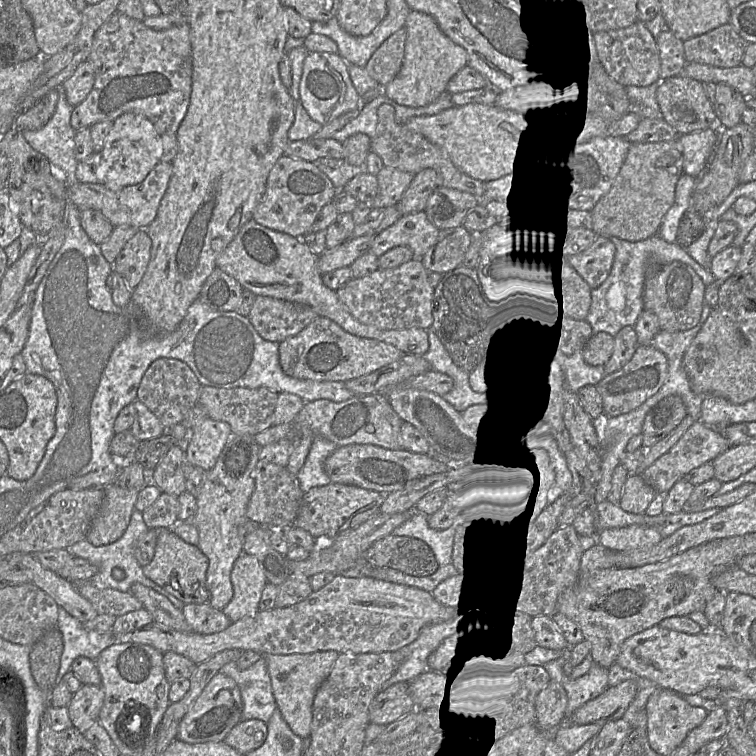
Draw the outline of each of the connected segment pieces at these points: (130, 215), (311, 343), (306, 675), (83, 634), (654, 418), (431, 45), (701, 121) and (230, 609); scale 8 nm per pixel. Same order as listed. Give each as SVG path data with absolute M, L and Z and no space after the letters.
M161 160L141 183L113 191L103 184L77 182L67 188L67 196L79 210L99 210L114 227L132 226L147 229L157 216L160 202L167 191L172 174L172 163Z
M318 316L298 334L279 343L279 363L285 374L298 379L343 381L370 374L401 359L405 354L395 346L372 338L360 337L345 331L329 318Z
M327 650L307 654L263 655L277 708L290 729L303 739L308 737L311 732L315 694L319 686L329 676L339 654L334 650Z
M59 607L56 628L62 633L64 649L60 658L60 667L56 683L71 670L73 661L84 656L95 661L100 653L115 643L113 632L88 630L84 623Z
M670 395L661 399L646 414L641 437L642 449L648 449L668 435L687 416L681 397Z
M411 10L405 27L407 38L403 65L398 75L384 87L384 93L398 104L423 107L446 91L452 77L468 65L468 53L446 36L435 19L428 14Z
M679 75L659 80L656 100L662 118L676 130L679 136L717 127L713 103L708 99L700 81Z
M243 552L234 563L231 582L234 594L222 609L224 614L236 622L257 613L262 591L268 583L258 559Z

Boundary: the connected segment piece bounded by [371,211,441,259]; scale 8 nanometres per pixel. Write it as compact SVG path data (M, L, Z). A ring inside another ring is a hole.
M425 211L407 214L376 235L371 252L380 257L397 246L408 246L414 251L415 258L422 259L438 242L440 232Z

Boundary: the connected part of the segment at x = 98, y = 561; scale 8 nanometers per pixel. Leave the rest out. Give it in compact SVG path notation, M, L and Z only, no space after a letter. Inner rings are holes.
M135 509L132 513L126 531L124 532L123 536L116 542L102 546L95 546L85 538L66 549L74 557L84 558L97 567L97 573L93 575L91 579L89 579L97 588L112 588L122 592L130 592L131 585L135 582L138 582L166 596L176 607L181 609L181 607L184 605L184 602L182 602L174 595L172 595L171 593L160 587L158 584L153 582L151 579L146 577L146 575L143 572L143 567L139 564L134 555L134 545L136 540L141 535L143 535L148 529L149 528L144 522L142 512ZM114 568L120 568L125 572L125 577L123 580L116 580L113 577L112 571Z

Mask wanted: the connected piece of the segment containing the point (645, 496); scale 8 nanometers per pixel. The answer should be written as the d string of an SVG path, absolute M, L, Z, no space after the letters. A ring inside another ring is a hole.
M629 475L623 485L619 507L633 514L643 514L655 496L640 475Z

